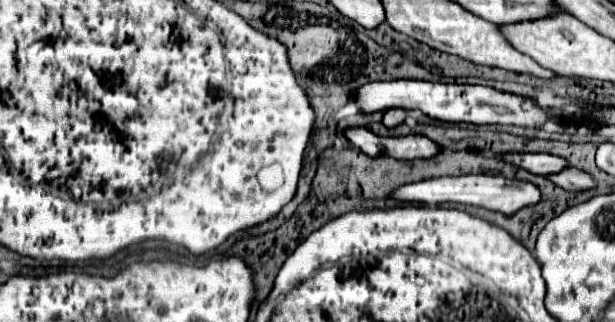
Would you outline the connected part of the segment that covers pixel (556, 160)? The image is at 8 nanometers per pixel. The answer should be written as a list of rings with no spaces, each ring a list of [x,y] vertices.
[[[502,154],[498,158],[510,164],[516,164],[520,168],[526,168],[528,172],[538,176],[558,174],[570,166],[562,156],[554,156],[554,154],[508,154],[508,156]]]

